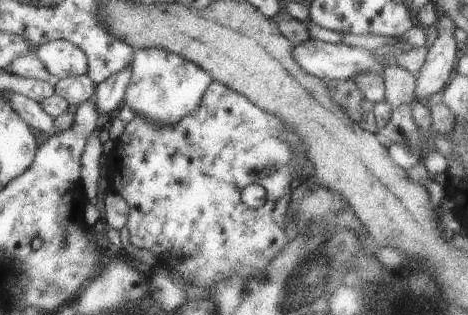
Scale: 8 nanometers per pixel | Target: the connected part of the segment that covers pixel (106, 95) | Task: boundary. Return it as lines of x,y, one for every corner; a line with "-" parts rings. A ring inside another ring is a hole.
125,66
121,71
110,75
101,83
96,84
94,95
100,114
116,114
123,104
124,95
132,76
131,66

